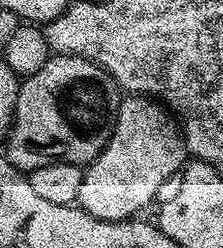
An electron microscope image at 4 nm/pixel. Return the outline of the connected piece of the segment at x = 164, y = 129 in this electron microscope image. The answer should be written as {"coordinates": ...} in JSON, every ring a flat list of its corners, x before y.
{"coordinates":[[141,94,123,95,118,101,118,116,104,150,100,150,93,162,85,165,77,203,88,214,101,220,129,220,137,217,141,208,155,203,156,190,160,190,160,185,167,178,179,175,187,160,186,141,175,117,157,99]]}

